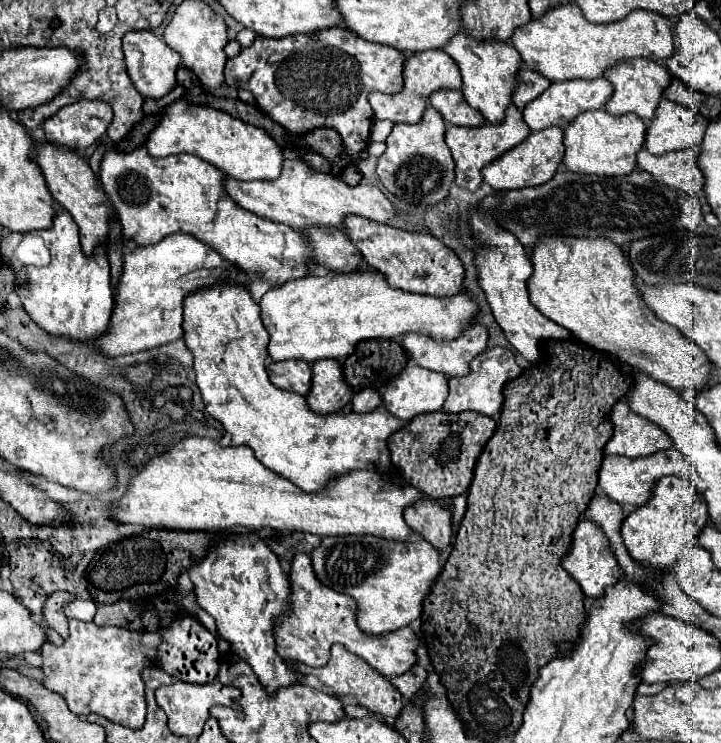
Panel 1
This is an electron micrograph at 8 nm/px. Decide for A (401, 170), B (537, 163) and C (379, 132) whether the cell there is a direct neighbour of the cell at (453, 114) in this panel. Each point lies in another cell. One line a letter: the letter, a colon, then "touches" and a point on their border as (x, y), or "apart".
A: touches (438, 112)
B: apart
C: apart

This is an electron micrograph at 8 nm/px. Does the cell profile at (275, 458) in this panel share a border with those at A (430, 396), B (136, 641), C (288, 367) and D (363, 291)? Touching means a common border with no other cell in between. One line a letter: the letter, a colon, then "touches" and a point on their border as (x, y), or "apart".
A: touches (392, 413)
B: apart
C: touches (277, 386)
D: touches (266, 330)

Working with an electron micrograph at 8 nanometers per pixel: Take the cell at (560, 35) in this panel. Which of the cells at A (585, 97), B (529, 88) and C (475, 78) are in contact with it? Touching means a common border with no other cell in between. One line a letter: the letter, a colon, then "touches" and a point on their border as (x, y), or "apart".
A: touches (578, 78)
B: touches (538, 72)
C: touches (518, 52)

